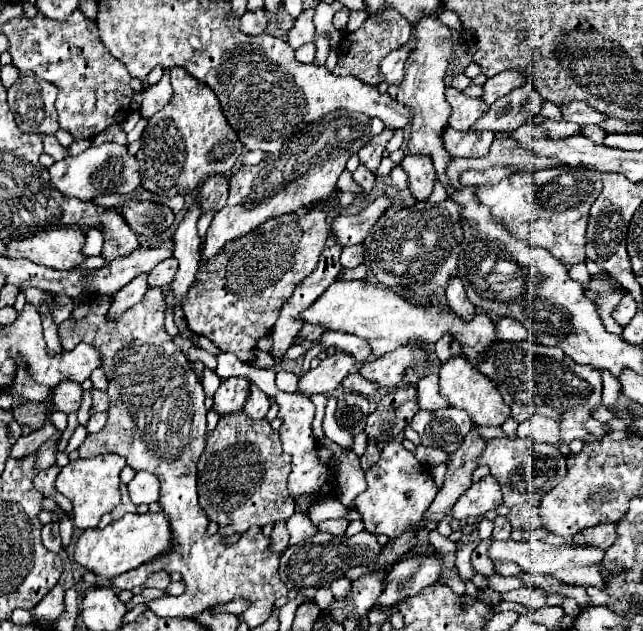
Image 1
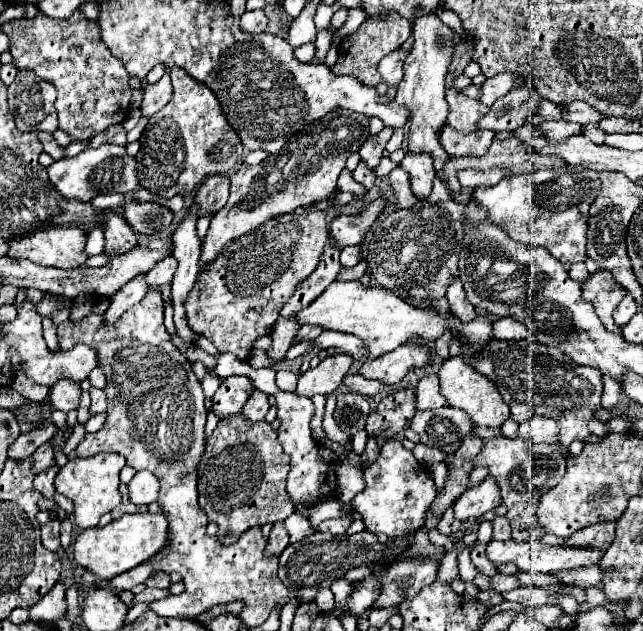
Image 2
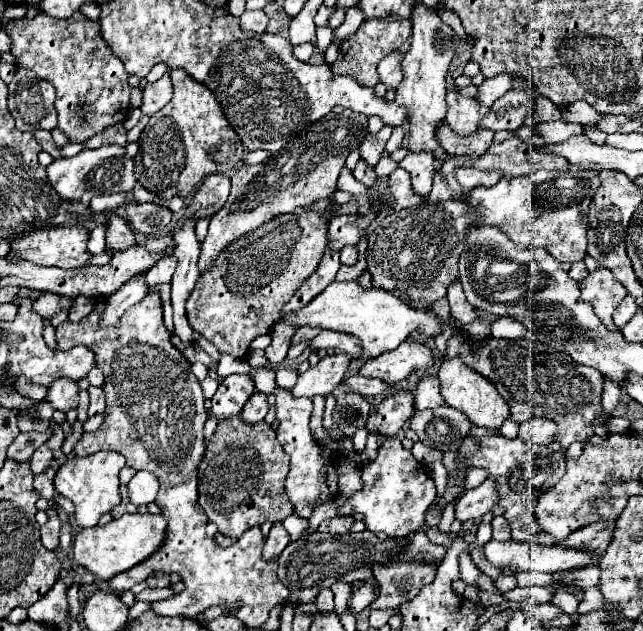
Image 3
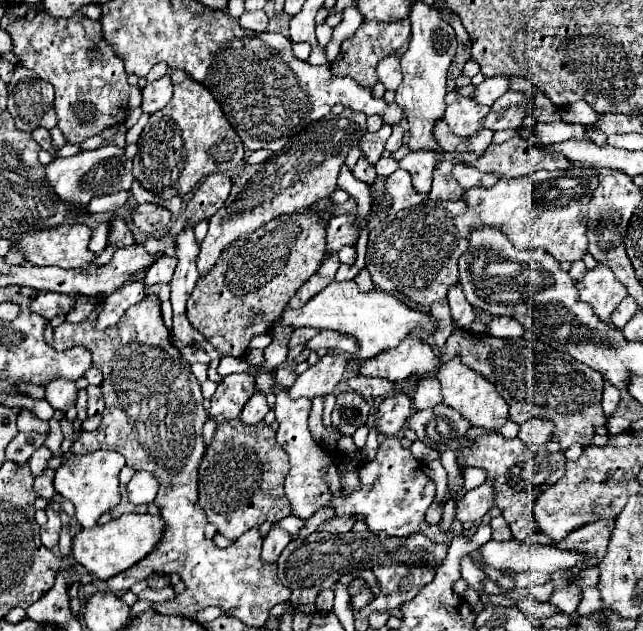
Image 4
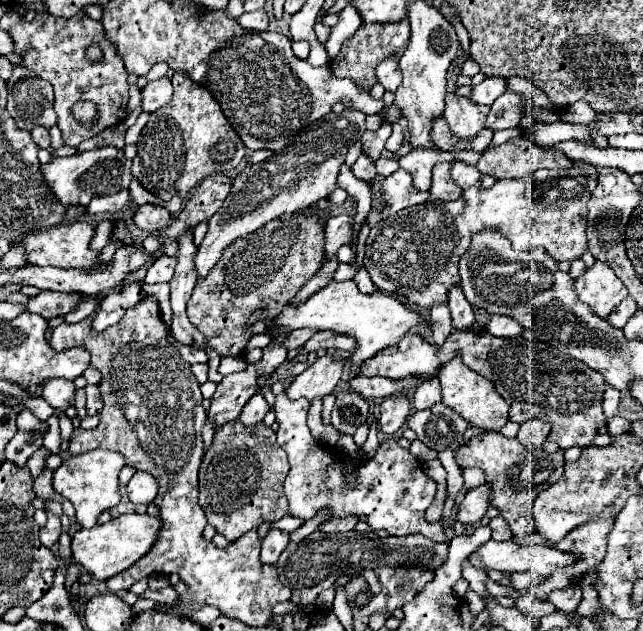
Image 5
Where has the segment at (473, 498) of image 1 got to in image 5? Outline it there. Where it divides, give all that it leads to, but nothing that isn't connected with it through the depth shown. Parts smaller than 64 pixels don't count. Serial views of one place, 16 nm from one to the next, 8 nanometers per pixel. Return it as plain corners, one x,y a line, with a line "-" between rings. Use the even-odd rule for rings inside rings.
478,486
474,490
470,490
458,508
458,520
466,526
466,524
478,524
484,516
484,512
488,510
490,502
488,502
488,486

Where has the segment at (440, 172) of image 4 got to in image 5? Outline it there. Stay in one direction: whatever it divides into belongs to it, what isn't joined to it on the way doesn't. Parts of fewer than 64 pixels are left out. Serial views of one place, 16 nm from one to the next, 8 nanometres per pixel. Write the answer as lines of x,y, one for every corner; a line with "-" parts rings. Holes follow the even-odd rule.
451,162
438,163
433,168
432,186
430,190
431,200
457,200
463,190
452,180
450,176

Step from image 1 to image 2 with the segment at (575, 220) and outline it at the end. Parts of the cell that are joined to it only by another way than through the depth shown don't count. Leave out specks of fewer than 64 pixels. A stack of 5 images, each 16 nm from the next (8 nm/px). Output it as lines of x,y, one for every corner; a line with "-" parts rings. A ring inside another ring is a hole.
536,170
524,176
502,178
496,186
480,186
472,192
472,202
486,208
486,220
502,226
508,236
526,246
542,246
560,262
580,262
586,258
588,208
600,188
596,170

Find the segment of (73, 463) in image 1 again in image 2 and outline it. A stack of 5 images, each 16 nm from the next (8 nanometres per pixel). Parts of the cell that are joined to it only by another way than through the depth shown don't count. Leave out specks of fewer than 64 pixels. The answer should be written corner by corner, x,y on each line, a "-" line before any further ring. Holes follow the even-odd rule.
100,452
88,458
74,458
68,460
56,474
54,486
56,492
64,494
74,502
74,522
80,528
94,528
102,514
110,512
114,506
120,504
120,492
118,492
118,474
126,466
124,456
116,452

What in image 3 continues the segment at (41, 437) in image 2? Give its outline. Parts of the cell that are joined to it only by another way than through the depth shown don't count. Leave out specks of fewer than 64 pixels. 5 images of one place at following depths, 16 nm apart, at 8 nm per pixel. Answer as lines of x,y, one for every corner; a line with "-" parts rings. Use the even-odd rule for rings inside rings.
48,428
46,432
28,432
28,434
20,432
20,434
16,436
16,440
8,446
6,456
8,456
10,460
16,460
16,462
28,460
28,458
34,454
34,450
40,448
40,446
48,440
50,432
52,432
50,428

